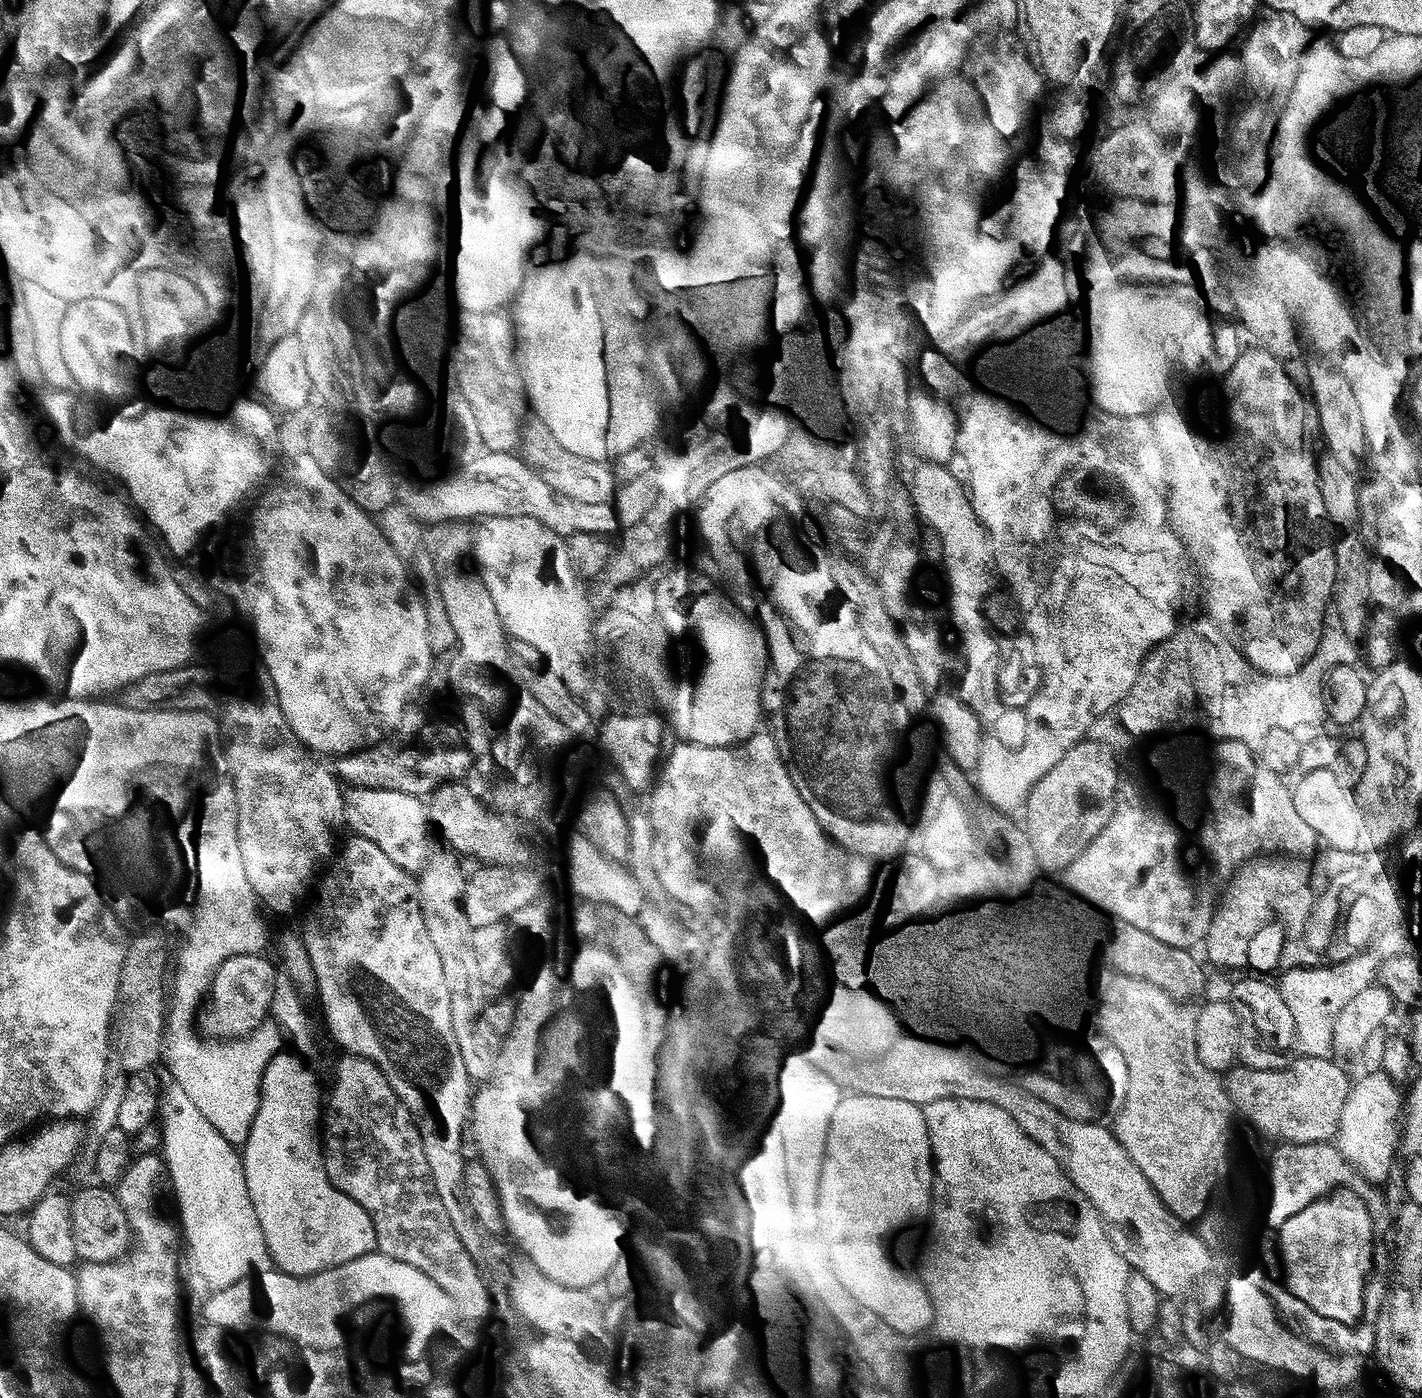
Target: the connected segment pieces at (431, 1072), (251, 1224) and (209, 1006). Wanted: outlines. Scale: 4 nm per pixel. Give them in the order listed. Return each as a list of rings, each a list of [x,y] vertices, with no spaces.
[[[352,838],[349,839],[349,841],[349,844],[346,845],[341,852],[339,849],[339,851],[331,857],[330,863],[327,865],[327,868],[329,867],[328,873],[326,873],[324,877],[322,877],[323,875],[319,877],[319,880],[321,879],[320,885],[318,885],[319,880],[315,885],[315,888],[317,887],[316,897],[313,898],[312,905],[309,906],[308,913],[304,916],[304,932],[302,931],[302,939],[304,941],[304,945],[306,946],[306,954],[310,954],[310,966],[314,966],[314,978],[316,979],[315,995],[317,997],[320,996],[320,1004],[324,1007],[324,1020],[328,1023],[328,1028],[332,1031],[333,1038],[336,1039],[342,1047],[344,1047],[343,1051],[353,1056],[361,1056],[376,1066],[386,1078],[386,1082],[388,1082],[392,1087],[397,1099],[399,1099],[401,1104],[404,1105],[405,1111],[412,1116],[412,1123],[416,1125],[416,1130],[421,1138],[422,1154],[426,1154],[426,1166],[430,1166],[430,1178],[434,1182],[434,1190],[438,1190],[438,1198],[442,1198],[442,1206],[446,1210],[446,1214],[450,1218],[450,1222],[454,1226],[454,1230],[458,1234],[458,1238],[464,1243],[465,1247],[472,1250],[475,1249],[478,1244],[478,1239],[476,1240],[476,1236],[478,1237],[478,1229],[476,1227],[475,1220],[472,1219],[472,1215],[468,1212],[468,1207],[464,1204],[464,1197],[462,1195],[462,1170],[464,1169],[466,1153],[464,1153],[460,1147],[463,1146],[464,1140],[466,1144],[466,1125],[470,1120],[470,1097],[473,1095],[474,1088],[470,1083],[470,1077],[466,1074],[466,1070],[462,1067],[462,1065],[460,1065],[460,1061],[454,1051],[454,1045],[450,1039],[452,1034],[452,1031],[450,1030],[450,994],[446,994],[446,978],[442,978],[442,961],[438,959],[438,953],[434,951],[434,945],[430,942],[430,934],[426,934],[426,925],[422,923],[422,910],[418,910],[418,894],[416,893],[416,881],[413,878],[413,875],[402,870],[398,866],[394,866],[394,862],[390,862],[390,858],[386,858],[386,854],[382,854],[382,850],[378,850],[372,842],[366,842],[365,840],[359,838]]]
[[[164,1070],[161,1073],[160,1077],[155,1077],[154,1083],[158,1093],[162,1159],[167,1175],[172,1175],[172,1192],[176,1195],[176,1208],[180,1211],[178,1228],[183,1243],[184,1240],[188,1243],[187,1255],[198,1262],[198,1270],[202,1270],[213,1290],[234,1286],[234,1282],[242,1282],[242,1278],[258,1275],[273,1267],[258,1214],[254,1214],[254,1202],[250,1202],[250,1190],[246,1190],[244,1161],[241,1153],[204,1117],[202,1110],[194,1106],[190,1094],[186,1094],[171,1072]]]
[[[240,954],[222,962],[199,1009],[199,1031],[208,1038],[237,1040],[239,1036],[249,1036],[254,1029],[265,1023],[273,1011],[278,979],[277,965],[273,961],[272,964],[264,954]]]

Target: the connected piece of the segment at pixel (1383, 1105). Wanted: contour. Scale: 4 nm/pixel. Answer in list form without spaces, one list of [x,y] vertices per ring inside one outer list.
[[[1368,1070],[1363,1074],[1351,1081],[1334,1146],[1364,1179],[1380,1186],[1384,1179],[1391,1177],[1392,1168],[1397,1165],[1406,1100],[1401,1085],[1395,1084],[1383,1070]]]

